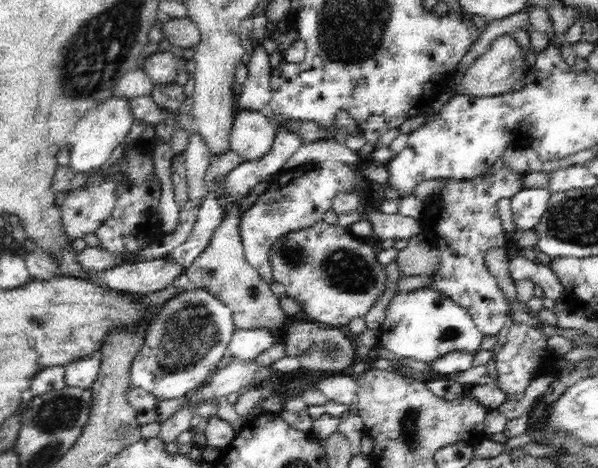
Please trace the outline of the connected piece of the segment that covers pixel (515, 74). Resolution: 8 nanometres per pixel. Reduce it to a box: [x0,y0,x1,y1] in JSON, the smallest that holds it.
[455,34,526,98]

